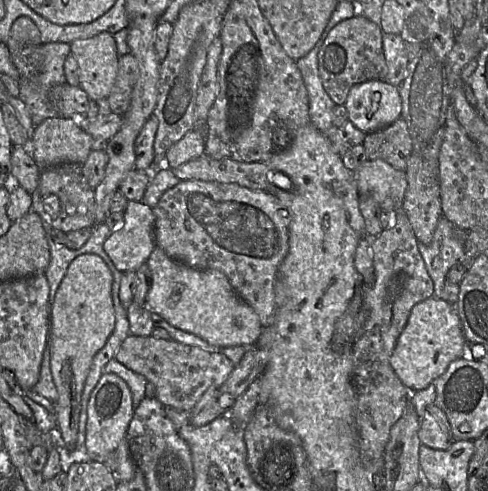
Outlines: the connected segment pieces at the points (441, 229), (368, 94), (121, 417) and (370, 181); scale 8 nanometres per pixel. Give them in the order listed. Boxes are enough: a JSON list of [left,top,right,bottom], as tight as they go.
[[418,215,467,300],[345,80,402,134],[85,374,133,459],[354,160,407,209]]

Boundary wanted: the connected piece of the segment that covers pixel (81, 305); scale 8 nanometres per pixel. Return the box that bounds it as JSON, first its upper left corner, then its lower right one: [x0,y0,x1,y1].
[50,254,115,448]

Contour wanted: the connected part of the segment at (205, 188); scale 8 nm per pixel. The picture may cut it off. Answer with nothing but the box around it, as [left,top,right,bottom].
[152,181,290,327]

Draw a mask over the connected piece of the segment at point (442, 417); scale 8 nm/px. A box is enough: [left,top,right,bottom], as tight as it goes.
[418,404,454,449]

